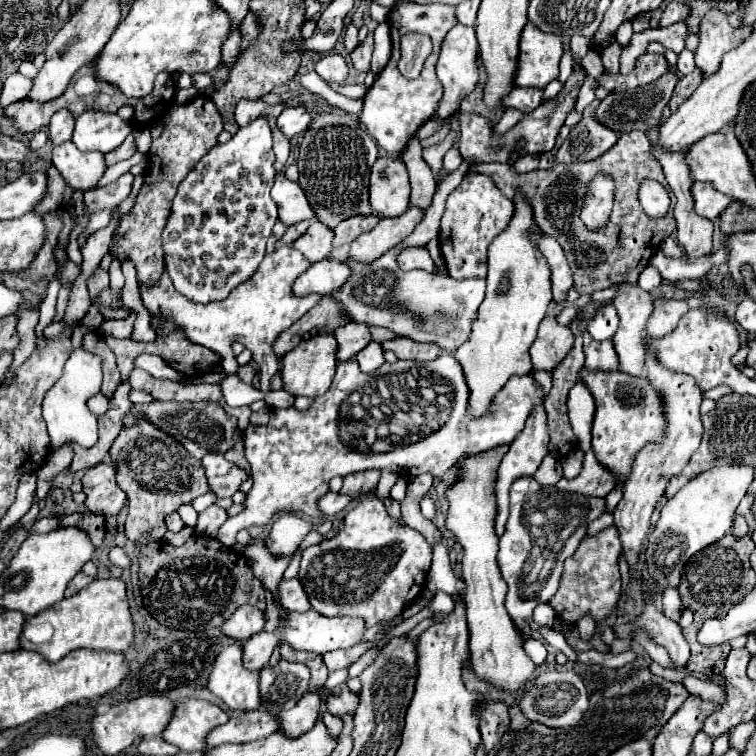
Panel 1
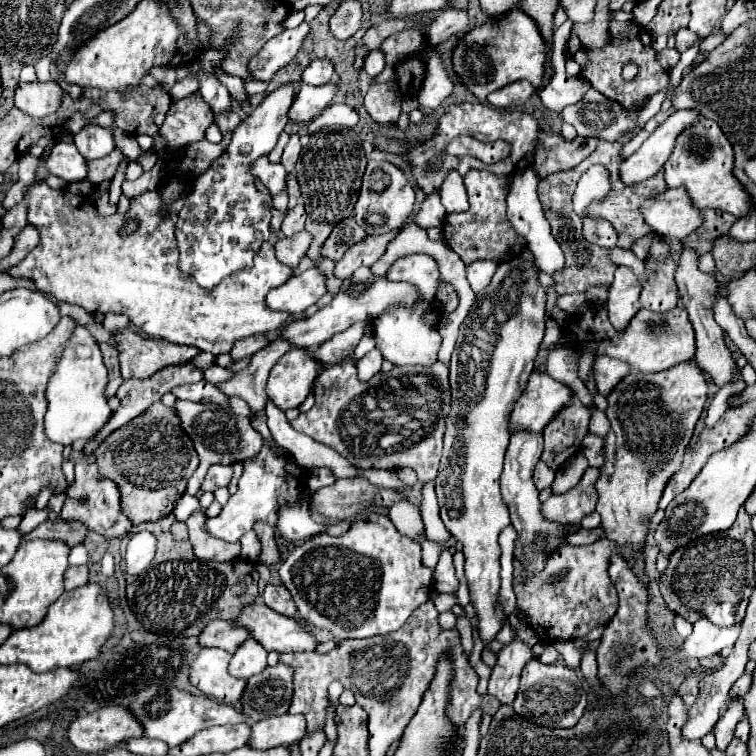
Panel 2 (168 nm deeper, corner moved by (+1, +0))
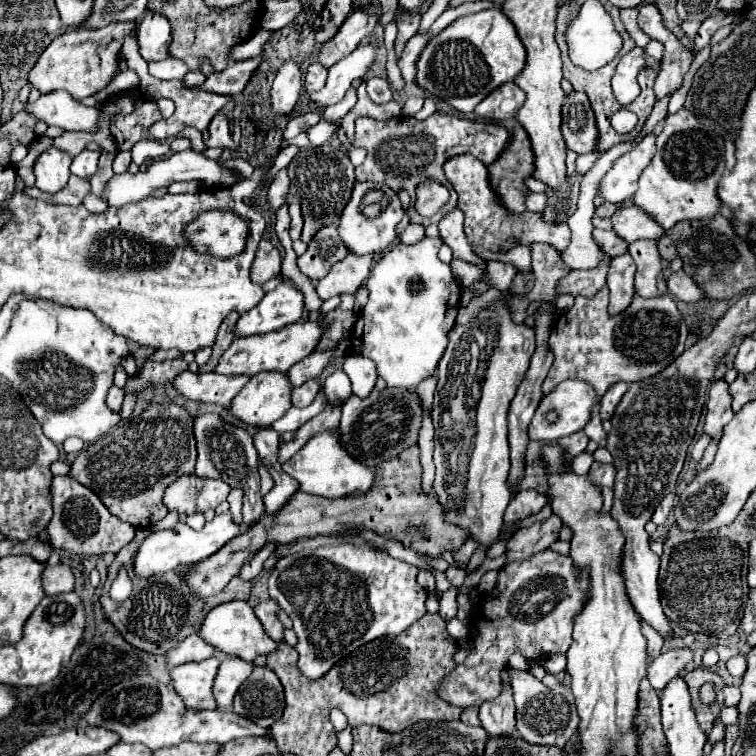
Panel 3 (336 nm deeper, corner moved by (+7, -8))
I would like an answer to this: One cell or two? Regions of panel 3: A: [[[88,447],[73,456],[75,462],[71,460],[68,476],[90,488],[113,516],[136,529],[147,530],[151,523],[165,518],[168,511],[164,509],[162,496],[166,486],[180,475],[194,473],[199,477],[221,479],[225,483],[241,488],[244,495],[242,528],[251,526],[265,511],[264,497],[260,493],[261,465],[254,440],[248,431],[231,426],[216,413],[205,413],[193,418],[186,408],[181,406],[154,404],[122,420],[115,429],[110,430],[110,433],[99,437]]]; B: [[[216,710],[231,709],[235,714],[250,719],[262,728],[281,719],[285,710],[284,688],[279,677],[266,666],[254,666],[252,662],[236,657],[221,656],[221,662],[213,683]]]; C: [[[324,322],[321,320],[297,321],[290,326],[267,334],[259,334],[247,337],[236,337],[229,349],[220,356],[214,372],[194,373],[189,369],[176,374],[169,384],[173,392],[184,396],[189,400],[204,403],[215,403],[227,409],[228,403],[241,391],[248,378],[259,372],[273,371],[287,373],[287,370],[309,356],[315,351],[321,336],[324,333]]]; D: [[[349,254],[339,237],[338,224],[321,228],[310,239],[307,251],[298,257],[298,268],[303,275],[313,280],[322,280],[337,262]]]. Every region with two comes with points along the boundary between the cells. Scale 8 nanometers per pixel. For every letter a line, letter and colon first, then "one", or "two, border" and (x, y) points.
A: two, border (194, 418), (193, 432), (197, 452), (194, 472)
B: two, border (254, 666), (250, 674), (234, 693), (231, 708)
C: two, border (214, 372), (225, 375), (246, 374), (249, 376)
D: one

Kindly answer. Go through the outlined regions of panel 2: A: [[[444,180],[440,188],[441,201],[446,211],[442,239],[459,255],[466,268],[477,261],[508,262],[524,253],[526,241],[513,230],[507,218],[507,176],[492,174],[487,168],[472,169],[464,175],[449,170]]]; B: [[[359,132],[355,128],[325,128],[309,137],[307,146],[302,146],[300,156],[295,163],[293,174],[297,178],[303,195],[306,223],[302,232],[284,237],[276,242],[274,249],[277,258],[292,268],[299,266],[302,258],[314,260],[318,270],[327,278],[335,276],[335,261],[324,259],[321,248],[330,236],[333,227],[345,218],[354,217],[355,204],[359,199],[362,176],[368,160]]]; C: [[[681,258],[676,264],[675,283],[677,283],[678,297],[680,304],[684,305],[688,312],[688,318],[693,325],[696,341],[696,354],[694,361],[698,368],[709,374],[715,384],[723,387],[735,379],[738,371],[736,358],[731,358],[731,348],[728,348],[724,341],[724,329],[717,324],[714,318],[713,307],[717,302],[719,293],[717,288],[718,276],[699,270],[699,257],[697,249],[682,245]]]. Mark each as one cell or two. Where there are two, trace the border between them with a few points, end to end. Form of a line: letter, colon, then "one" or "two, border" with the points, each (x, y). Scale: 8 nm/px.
A: two, border (462, 175), (469, 205), (466, 210), (446, 213)
B: two, border (306, 228), (312, 236), (306, 256)
C: one

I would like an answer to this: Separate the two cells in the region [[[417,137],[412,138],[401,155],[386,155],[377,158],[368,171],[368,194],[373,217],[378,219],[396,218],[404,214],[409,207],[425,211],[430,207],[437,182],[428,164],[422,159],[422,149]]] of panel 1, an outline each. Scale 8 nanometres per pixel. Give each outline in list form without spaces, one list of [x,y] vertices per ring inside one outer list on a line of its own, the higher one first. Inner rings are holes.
[[[417,137],[412,138],[406,149],[402,150],[399,159],[406,165],[409,180],[411,182],[411,195],[409,207],[425,211],[430,207],[434,194],[436,193],[437,182],[428,164],[422,159],[422,149]]]
[[[399,156],[377,158],[368,171],[368,194],[373,217],[396,218],[409,208],[411,182]]]

